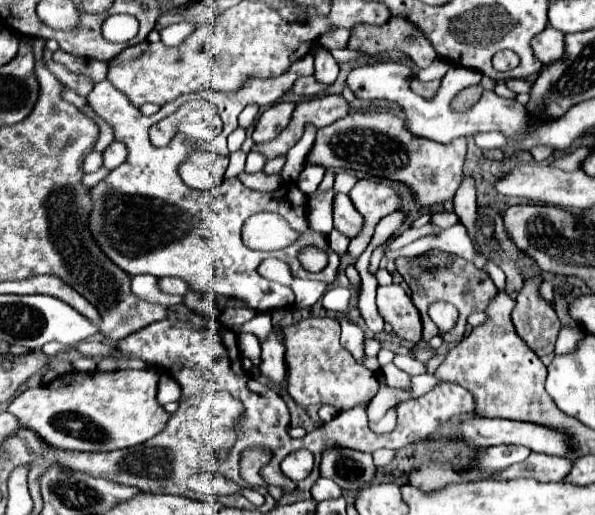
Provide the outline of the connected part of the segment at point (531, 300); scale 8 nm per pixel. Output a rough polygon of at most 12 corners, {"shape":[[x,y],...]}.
{"shape":[[518,261],[526,283],[512,323],[538,355],[554,353],[560,321],[538,297],[534,261]]}

